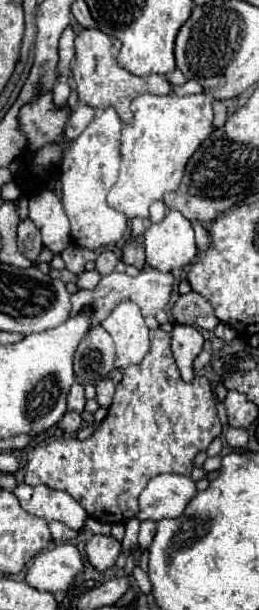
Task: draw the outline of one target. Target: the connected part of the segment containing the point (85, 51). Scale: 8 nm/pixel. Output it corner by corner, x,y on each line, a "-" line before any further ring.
82,30
76,36
76,60
74,60
74,82
76,82
76,92
82,104
88,104
92,108
104,110
104,108
116,108
118,116
124,120
124,124
130,124
132,112
130,112
130,102
138,94
170,94
170,82
158,74
152,74
148,78
136,78
134,74
126,72
124,68
118,66
118,50
120,42
112,36
102,34
100,30

